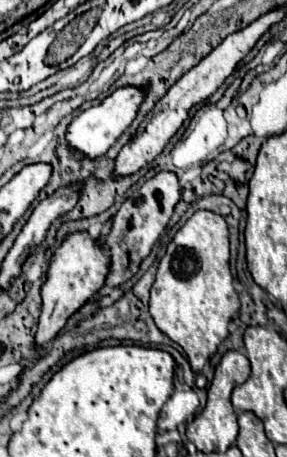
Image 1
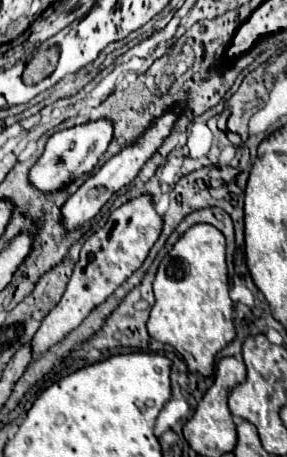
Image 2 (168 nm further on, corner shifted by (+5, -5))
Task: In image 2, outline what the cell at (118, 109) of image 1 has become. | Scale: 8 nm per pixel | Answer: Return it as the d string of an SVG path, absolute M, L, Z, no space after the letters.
M109 118L91 120L91 122L85 122L85 124L55 132L47 140L43 156L31 168L31 184L35 184L35 188L39 188L43 192L61 190L63 186L67 186L75 178L79 178L83 174L89 174L97 166L101 154L105 154L111 140L113 140L113 122Z

